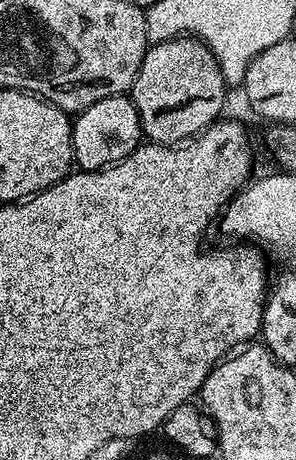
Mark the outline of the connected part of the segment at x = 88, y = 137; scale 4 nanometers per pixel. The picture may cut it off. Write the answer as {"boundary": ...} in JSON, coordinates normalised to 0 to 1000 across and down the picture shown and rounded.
{"boundary":[[[426,204],[355,211],[250,252],[240,272],[250,361],[270,372],[334,372],[345,363],[378,363],[449,335],[476,317],[483,300],[483,274],[439,211]]]}

